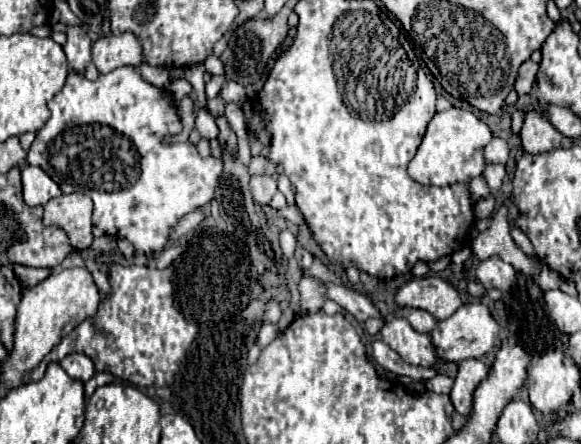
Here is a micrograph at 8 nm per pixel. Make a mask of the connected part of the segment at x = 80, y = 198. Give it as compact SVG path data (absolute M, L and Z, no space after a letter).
M70 193L50 199L44 205L44 225L64 229L70 245L84 251L92 245L92 201L84 193Z

